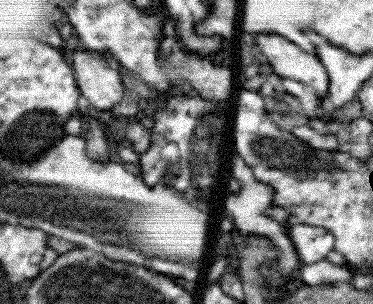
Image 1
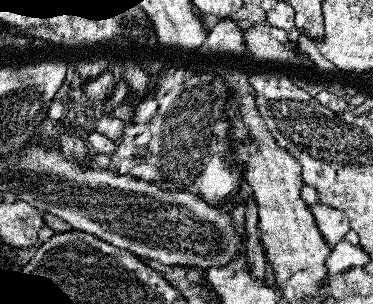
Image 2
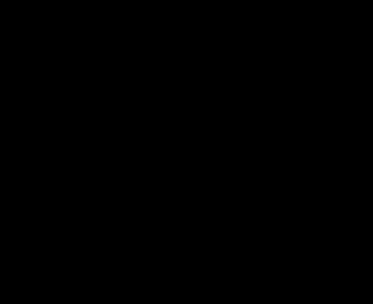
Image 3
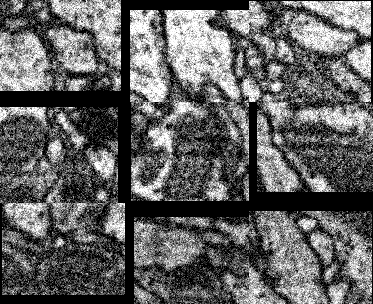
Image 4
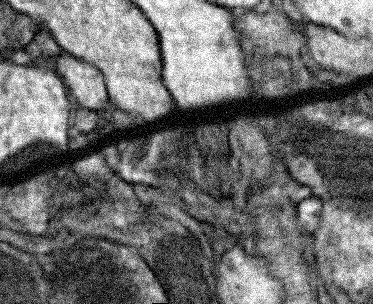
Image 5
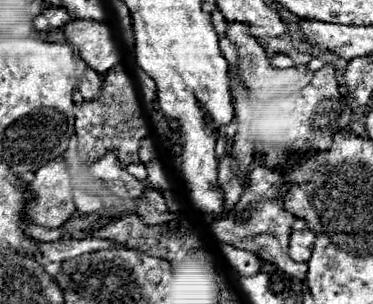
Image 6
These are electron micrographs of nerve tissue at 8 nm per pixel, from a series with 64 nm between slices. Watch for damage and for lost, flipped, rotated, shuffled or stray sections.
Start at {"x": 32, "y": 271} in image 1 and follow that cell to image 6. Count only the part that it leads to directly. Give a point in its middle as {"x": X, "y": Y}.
{"x": 53, "y": 206}

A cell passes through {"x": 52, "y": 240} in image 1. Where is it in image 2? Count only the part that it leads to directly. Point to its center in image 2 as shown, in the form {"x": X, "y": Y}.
{"x": 58, "y": 225}

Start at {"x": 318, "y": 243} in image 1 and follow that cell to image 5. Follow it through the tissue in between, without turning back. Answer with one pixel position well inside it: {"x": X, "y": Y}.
{"x": 309, "y": 210}

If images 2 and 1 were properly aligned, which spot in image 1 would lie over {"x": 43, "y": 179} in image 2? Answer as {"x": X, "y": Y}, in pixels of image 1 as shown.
{"x": 59, "y": 197}

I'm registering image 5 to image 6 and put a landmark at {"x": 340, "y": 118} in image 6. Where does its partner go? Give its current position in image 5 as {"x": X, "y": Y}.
{"x": 357, "y": 104}

